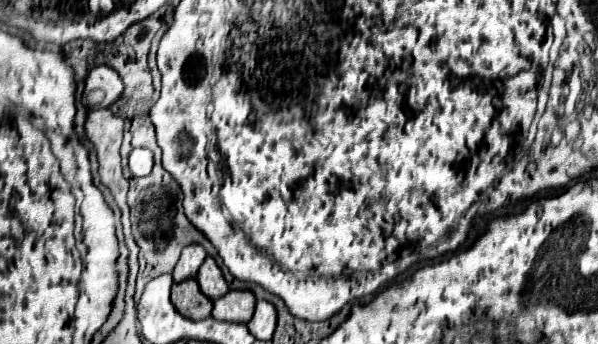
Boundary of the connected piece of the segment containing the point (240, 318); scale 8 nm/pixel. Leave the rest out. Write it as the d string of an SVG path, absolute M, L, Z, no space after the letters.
M232 289L224 297L214 301L212 317L216 321L232 321L232 323L248 323L254 313L254 293L248 289Z

